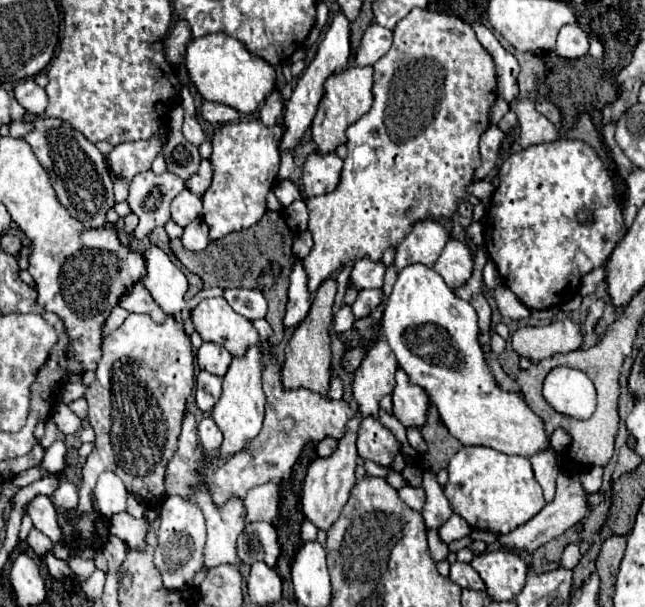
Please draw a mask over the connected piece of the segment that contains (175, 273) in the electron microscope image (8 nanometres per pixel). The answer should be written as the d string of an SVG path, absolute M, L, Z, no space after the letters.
M151 244L151 248L145 252L145 264L145 288L165 314L179 314L181 310L192 310L199 304L193 298L183 300L187 292L187 278L159 246Z

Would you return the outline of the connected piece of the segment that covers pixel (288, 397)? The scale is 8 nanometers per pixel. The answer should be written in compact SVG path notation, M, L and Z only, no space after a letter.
M265 354L265 374L263 374L263 390L267 396L265 404L265 422L261 432L237 454L233 454L221 468L213 472L209 478L209 488L213 490L213 502L221 506L229 494L237 494L237 498L245 498L247 490L267 482L281 482L291 474L293 464L297 462L305 442L319 442L327 436L339 440L345 434L345 422L353 416L353 408L345 400L329 400L321 394L315 394L305 388L283 390L281 370L277 366L275 356Z

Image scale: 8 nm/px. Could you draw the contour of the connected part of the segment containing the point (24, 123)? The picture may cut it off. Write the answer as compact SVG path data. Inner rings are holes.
M25 112L25 116L23 116L21 120L13 120L13 122L9 124L9 128L11 128L11 136L13 136L13 138L21 138L21 136L29 134L29 132L33 130L33 120L35 120L35 118L37 118L37 116Z

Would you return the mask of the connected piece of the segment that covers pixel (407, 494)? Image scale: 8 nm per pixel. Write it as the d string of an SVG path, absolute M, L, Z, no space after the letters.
M403 486L397 490L399 498L413 510L421 512L423 510L423 504L425 504L425 492L423 488L413 488L413 486Z

